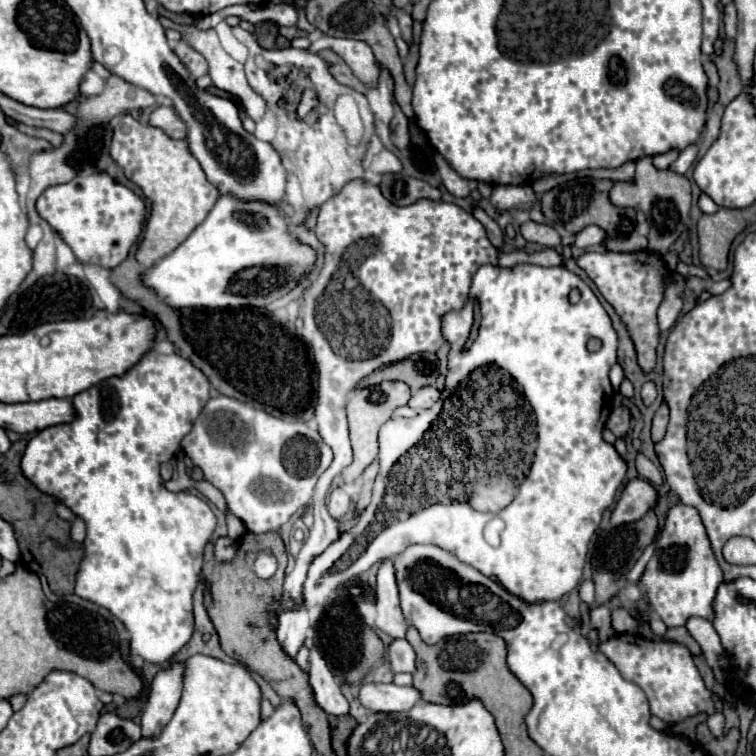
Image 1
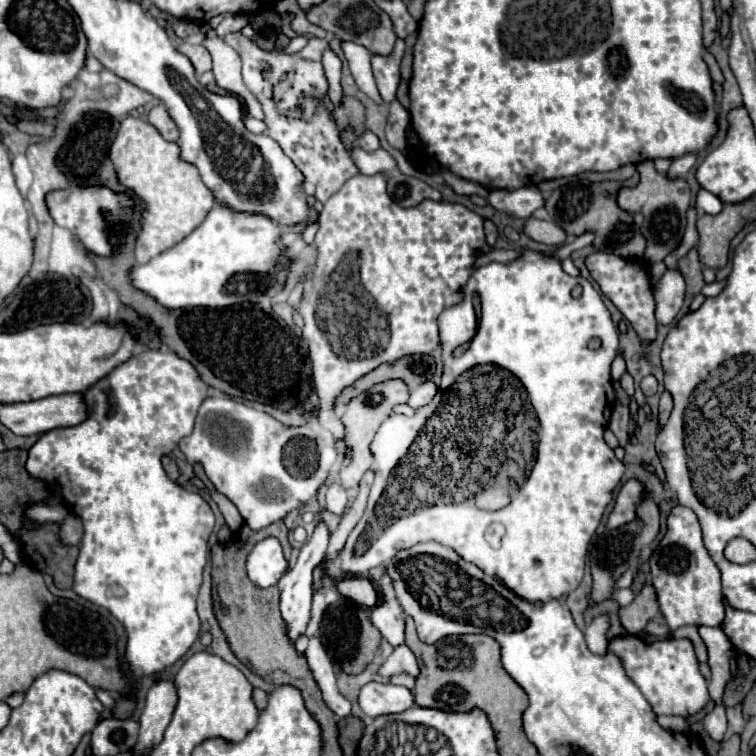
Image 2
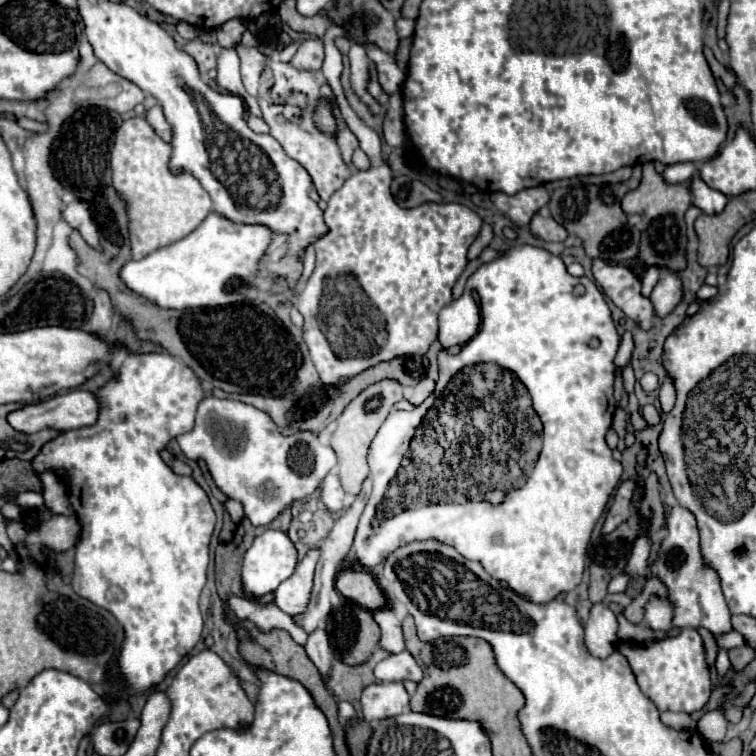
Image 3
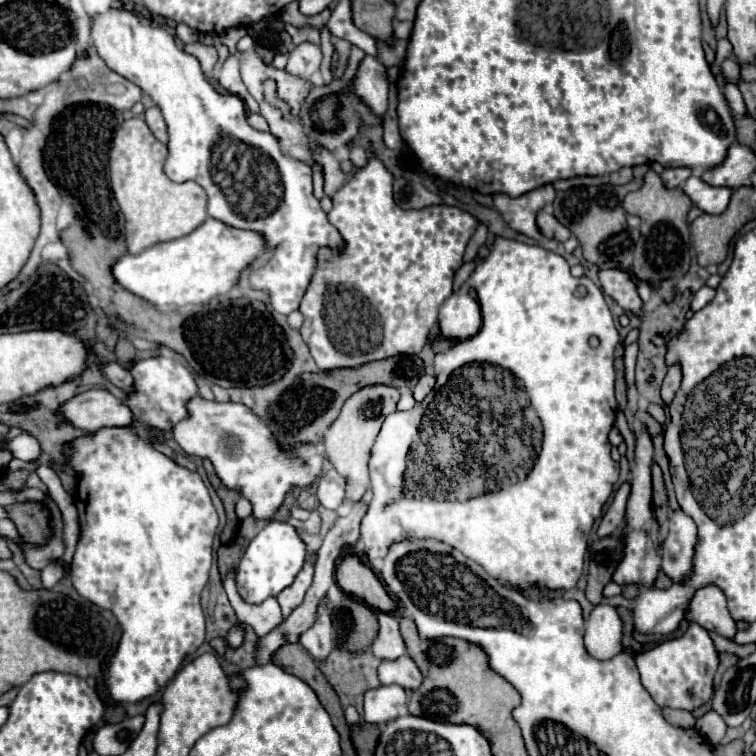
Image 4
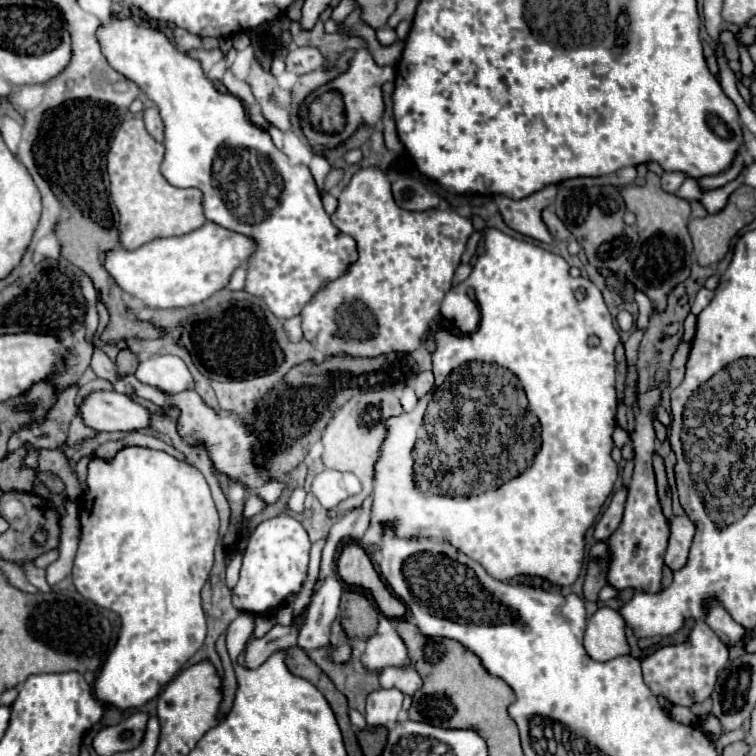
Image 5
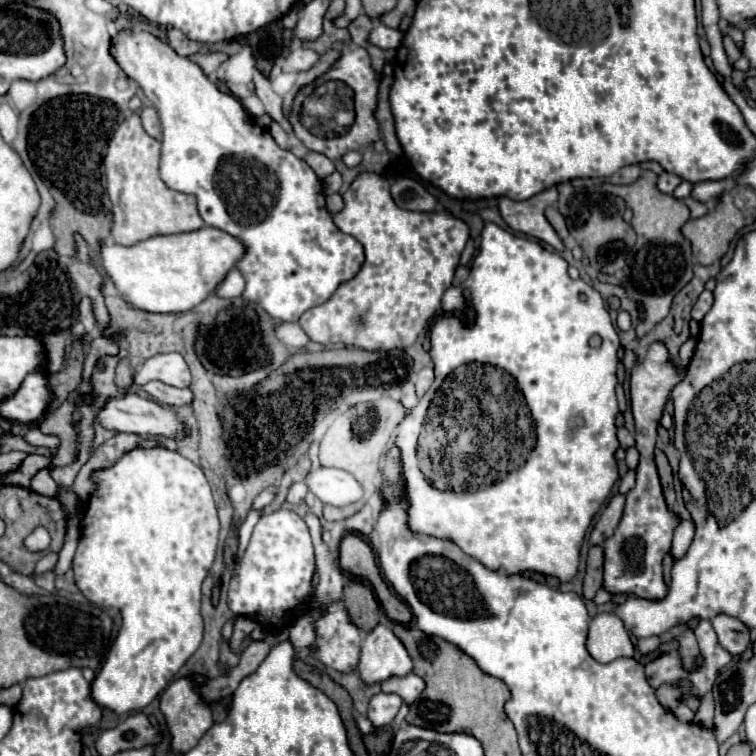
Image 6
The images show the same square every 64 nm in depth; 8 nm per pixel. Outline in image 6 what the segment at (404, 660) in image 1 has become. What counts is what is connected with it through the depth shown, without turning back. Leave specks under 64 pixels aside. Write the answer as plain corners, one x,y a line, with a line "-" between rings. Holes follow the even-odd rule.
408,674
408,676
402,676
402,678
390,678
386,682
382,682
382,692
388,692
388,694
398,694
408,706
416,702
416,698
420,696
420,692
424,690
426,682
416,676
416,674

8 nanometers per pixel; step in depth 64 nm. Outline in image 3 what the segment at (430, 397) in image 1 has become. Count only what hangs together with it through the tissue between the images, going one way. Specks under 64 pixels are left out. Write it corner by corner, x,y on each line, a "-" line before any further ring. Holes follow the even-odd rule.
424,378
424,380
420,380
420,382
412,388
408,400
410,400
414,406
418,406
418,404
422,404
432,392
434,392
434,380

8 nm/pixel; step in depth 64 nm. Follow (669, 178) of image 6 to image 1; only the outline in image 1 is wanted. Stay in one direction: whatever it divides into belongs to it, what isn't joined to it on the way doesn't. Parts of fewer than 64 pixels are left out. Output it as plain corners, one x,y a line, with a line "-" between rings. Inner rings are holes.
688,146
686,150
680,152
680,156
676,158
676,162
672,162
670,170
676,172
676,174
686,174
686,170
694,164
696,156
698,156
698,146

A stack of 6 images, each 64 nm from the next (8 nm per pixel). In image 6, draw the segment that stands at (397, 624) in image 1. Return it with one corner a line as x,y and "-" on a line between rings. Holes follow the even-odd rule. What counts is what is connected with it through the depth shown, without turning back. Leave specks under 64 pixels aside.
378,624
364,636
358,672
368,686
412,672
412,660
390,626

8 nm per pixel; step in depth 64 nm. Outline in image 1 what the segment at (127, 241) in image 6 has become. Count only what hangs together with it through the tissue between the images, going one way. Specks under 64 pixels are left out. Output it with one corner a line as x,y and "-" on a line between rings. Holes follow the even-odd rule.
126,114
116,126
110,156
124,170
124,176
140,186
144,196
152,202
152,212
136,252
140,266
150,268
156,260
168,256
180,246
190,232
204,222
220,194
206,180
200,164
190,154
186,140
172,140
160,128
142,124
132,114

